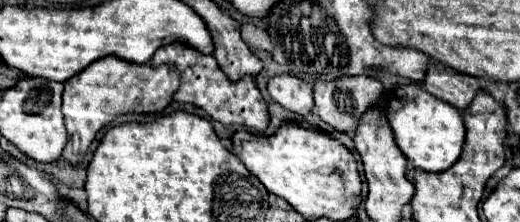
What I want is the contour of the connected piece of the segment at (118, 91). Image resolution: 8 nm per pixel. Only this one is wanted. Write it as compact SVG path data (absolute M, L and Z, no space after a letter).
M103 58L87 66L87 70L75 74L65 82L63 92L63 116L69 136L79 134L81 154L85 154L95 140L97 132L123 114L157 114L173 98L179 86L179 74L175 70L165 70L165 66L131 66L129 62L119 62L119 58Z

